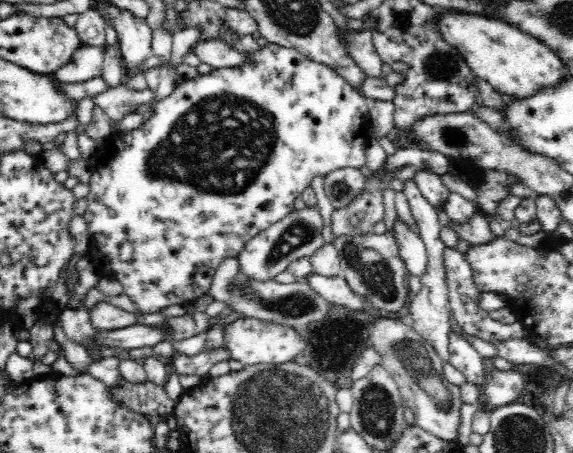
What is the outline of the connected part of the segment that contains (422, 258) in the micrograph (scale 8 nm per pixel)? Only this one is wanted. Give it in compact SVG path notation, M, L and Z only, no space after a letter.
M395 223L394 231L402 261L406 265L407 276L421 278L429 269L427 249L417 233L413 233L406 223Z

